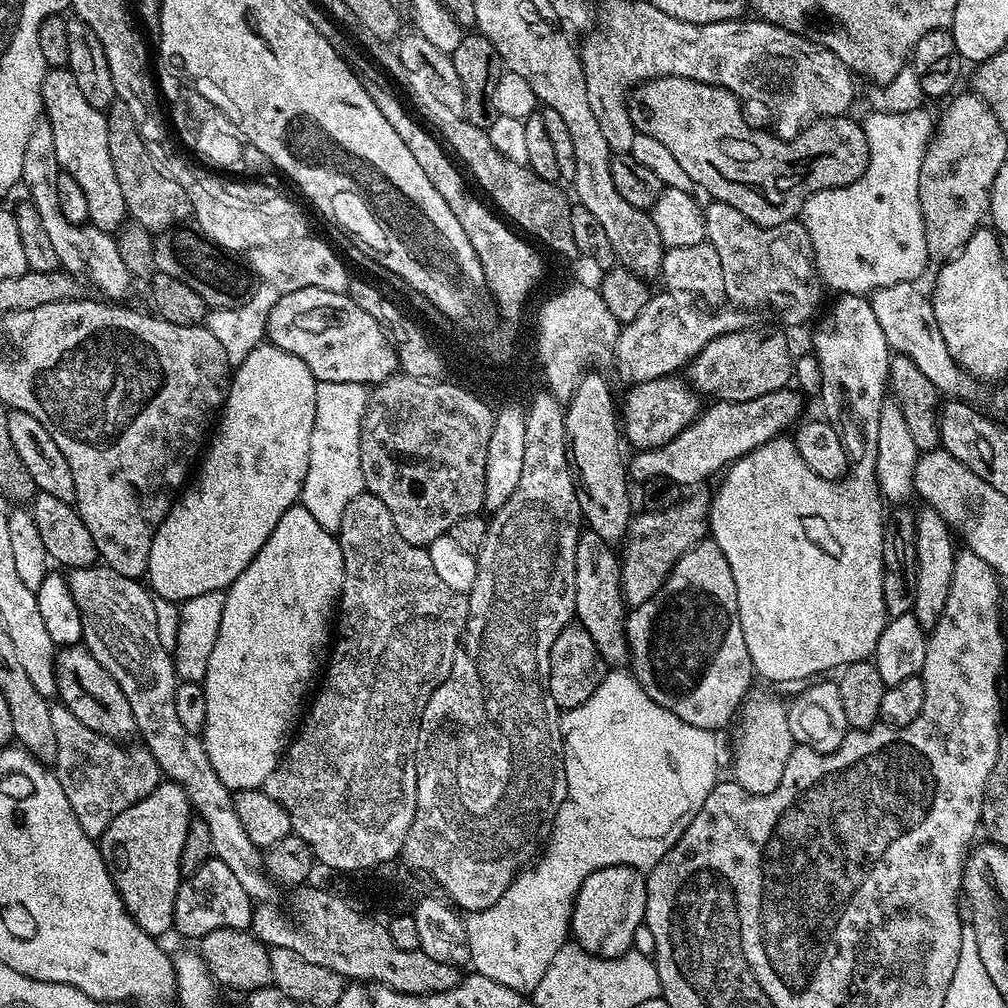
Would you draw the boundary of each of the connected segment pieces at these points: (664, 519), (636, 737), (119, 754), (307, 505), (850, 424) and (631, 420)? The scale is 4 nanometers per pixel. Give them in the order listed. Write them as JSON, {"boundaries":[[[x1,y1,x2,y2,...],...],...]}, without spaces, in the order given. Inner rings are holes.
{"boundaries":[[[706,495,696,496,693,500,688,498,681,499,679,504,673,508,667,508,661,512,650,512,647,510,633,515,632,522,628,526,628,534,623,541,624,556,622,552,622,563,620,566,620,588,624,592,624,602,629,609,642,606,642,602,652,600,654,594,658,594,658,590,664,585,664,579,670,574,670,570,678,562,678,558,682,558,682,554,690,551,695,544,701,543,705,539,706,533,709,531,708,514,710,511,710,500]],[[620,670,609,671,598,690,582,706,567,709,563,717,568,796,558,810,542,855,513,878,506,894,494,906,463,917,471,967,521,994,536,989,542,974,546,974,546,966,554,962,554,954,565,944,572,923,572,906,582,882,598,870,619,864,641,870,652,868,678,842,702,802,706,802,706,794,718,782,717,737,698,726,690,726,690,722,682,722,682,718,649,698,635,676,616,671]],[[53,707,52,717,54,738,58,742,58,754,54,765,56,777,62,790,66,790,66,798,70,802,70,810,74,810,74,818,78,818,78,826,82,826,87,836,99,838,108,829,110,822,114,822,114,818,122,814,122,810,146,798,162,783,161,770,147,748,137,746,133,752,127,752,123,743,108,740,102,734,94,734,94,730,82,726,82,722,78,722,78,718,74,718,74,714,70,714,66,707]],[[320,382,316,386,316,417,314,430,310,434,310,466,304,479,304,488,300,491,299,503,327,532,335,533,340,523,345,523,346,513,351,509,356,496,365,491,364,475,360,465,360,427,368,409,370,388,367,384,354,382]],[[846,292,837,295,834,304,823,313,818,331,812,340,814,355,818,359,818,365,823,376,823,388,820,401,826,410,825,417,833,428,840,434,840,440,846,450,845,457,850,463,856,463,859,459,865,459,874,449,873,430,879,424,881,409,887,397,886,380,890,368,892,351,886,342,886,336,876,320,874,310,870,304,870,298,863,293]],[[679,375,659,376,657,380,647,380,641,384,632,386,628,392,628,398,622,402,622,436,625,441,633,444,633,449,657,448,682,434,686,426,690,426,702,411,701,393,692,387,691,383,679,380]]]}

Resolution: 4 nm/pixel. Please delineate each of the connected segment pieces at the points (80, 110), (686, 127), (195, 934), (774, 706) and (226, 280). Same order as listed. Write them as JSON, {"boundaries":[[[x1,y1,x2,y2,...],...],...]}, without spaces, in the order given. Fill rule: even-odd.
{"boundaries":[[[48,68,40,87,40,102,43,115,54,130,54,154,58,154,61,169,82,186,86,194,88,219,95,228,115,233,128,216,126,198,122,198,122,186,114,174,114,162,110,162,110,142,106,142,108,118,101,109,86,102,78,81,67,68]],[[659,76,656,80,645,80,643,84,637,84,632,89,627,104,630,122,635,131,639,135,649,136,650,138,655,138,658,142,662,142,662,146,666,146,666,150,670,150,670,154,674,154,674,158,681,163,682,170,686,170,686,174,690,174,690,178,695,182,697,189,703,190,705,188,712,195,711,199,713,201,725,204,726,206,734,206,734,210,738,210,738,214,746,214,746,218,750,218,750,222,754,222,763,228,773,228,779,224,786,223,788,220,796,220,801,215,805,202,815,192,821,192,827,188,838,190,842,186,852,184,858,178,862,178,862,174,868,168,868,159,872,157,868,139,864,133,864,125,859,119,851,120,851,115,845,114,819,119,809,125,804,131,798,133,796,137,792,139,780,139,778,135,773,134,771,131,769,133,766,132,768,130,765,130,763,127,755,126,756,128,751,128,748,125,749,117,742,107,741,100,730,90,714,84,703,84,700,81,682,78,681,76]],[[215,858,208,860,192,876,181,879,180,889,174,898,173,929,184,936,189,936,192,942,199,942,203,936,214,930,223,928,252,927,254,901,242,890,242,882,234,878,230,866]],[[753,690,740,705,738,720,741,724,736,732,736,749,732,752,734,782,750,794,770,794,778,790,782,770,786,770,786,762,794,747,785,701,780,701,772,692]],[[188,226,168,228,155,237,153,246,155,271,178,278,181,282,186,282,186,285,190,286,202,298,209,309,238,307,246,303,252,296,254,289,253,273,244,264,245,269,238,261,231,260,233,257,227,251,224,251,219,245,213,244,205,235,196,230,191,232,190,229,184,227]]]}

